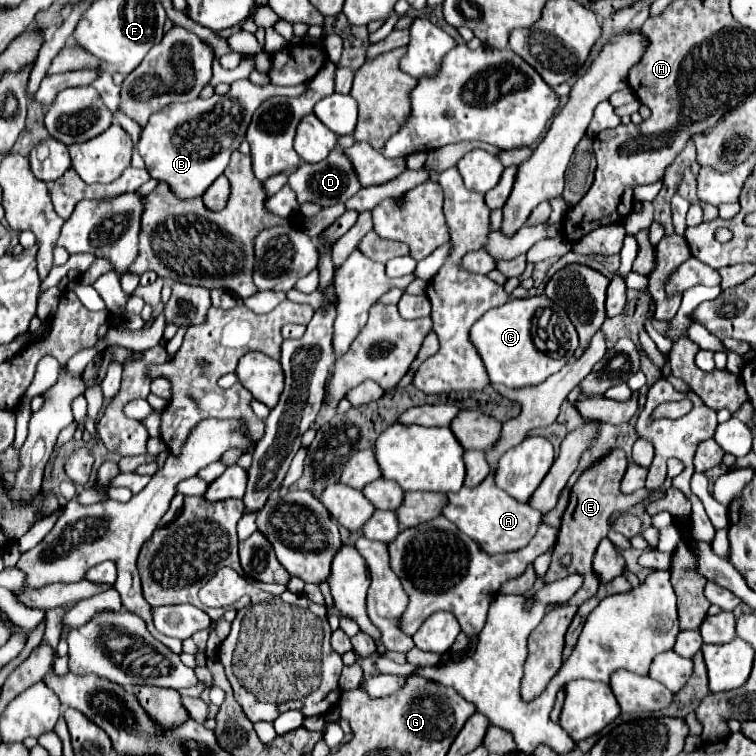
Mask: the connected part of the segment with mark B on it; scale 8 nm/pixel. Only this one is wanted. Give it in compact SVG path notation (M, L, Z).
M240 79L232 83L230 95L226 97L214 93L210 99L172 103L148 119L136 145L138 153L142 155L148 173L158 181L166 181L180 199L202 195L212 181L224 173L232 151L236 151L244 139L244 129L250 125L256 107L272 95L301 95L310 82L294 87L258 87L250 79Z

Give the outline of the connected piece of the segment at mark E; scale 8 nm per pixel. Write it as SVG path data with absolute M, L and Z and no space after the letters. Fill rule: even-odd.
M614 449L610 455L606 455L600 463L596 463L594 467L590 467L586 473L580 475L580 479L576 481L576 485L572 487L570 491L570 505L566 507L564 511L564 517L562 517L562 527L560 527L560 533L558 533L558 543L556 543L556 553L562 553L566 551L566 555L572 557L572 563L570 567L562 567L560 565L560 559L558 555L552 557L552 563L550 563L550 569L546 573L546 583L552 583L556 579L562 579L566 575L572 575L572 573L580 573L584 575L584 585L574 593L574 597L568 601L570 605L582 605L586 599L590 599L596 591L598 591L598 581L594 579L594 571L592 571L592 557L596 553L596 547L598 543L606 537L606 533L610 529L618 529L618 531L624 531L628 533L628 539L632 539L634 535L638 535L638 531L634 531L634 523L618 523L612 521L614 515L618 513L624 513L628 511L630 507L636 507L638 503L646 501L650 497L650 489L640 489L638 493L630 493L630 495L624 495L620 493L620 479L622 479L622 473L626 471L626 455L618 449Z

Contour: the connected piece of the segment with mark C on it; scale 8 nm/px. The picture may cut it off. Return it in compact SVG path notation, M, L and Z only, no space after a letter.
M542 295L536 297L524 297L524 299L510 299L502 307L490 309L484 313L472 327L470 339L476 345L486 371L490 375L490 383L502 383L506 387L518 389L518 387L530 387L538 385L550 375L558 373L570 359L570 351L564 357L550 357L548 353L542 353L534 345L534 333L532 323L538 313L538 309L550 309L554 303Z

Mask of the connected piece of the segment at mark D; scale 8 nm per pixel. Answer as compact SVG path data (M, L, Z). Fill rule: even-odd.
M334 149L328 155L328 159L320 161L320 163L314 163L314 165L304 163L296 173L292 173L288 177L288 185L296 191L298 203L312 201L312 203L318 203L320 207L328 207L334 203L346 203L346 199L350 199L360 189L356 173L354 173L350 161L346 159L346 155L342 153L342 149Z

